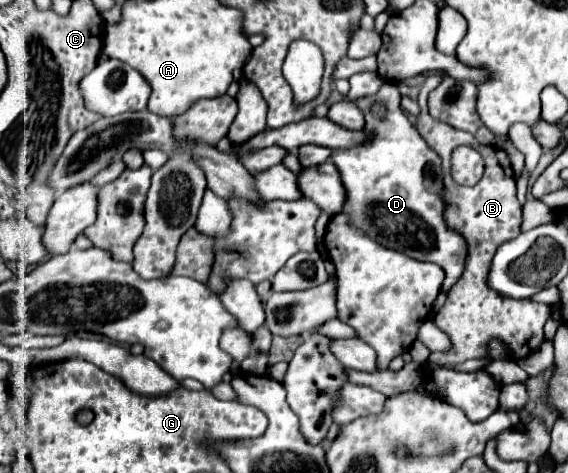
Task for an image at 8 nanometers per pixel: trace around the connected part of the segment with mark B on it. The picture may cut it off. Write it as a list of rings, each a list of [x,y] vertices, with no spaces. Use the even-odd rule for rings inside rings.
[[[442,74],[430,75],[424,81],[424,85],[420,87],[420,93],[418,93],[420,115],[416,117],[416,131],[442,157],[442,171],[444,171],[444,197],[442,197],[442,201],[446,203],[448,209],[452,207],[452,221],[448,221],[448,225],[466,239],[468,255],[466,255],[466,267],[464,267],[462,277],[452,285],[446,303],[442,305],[442,309],[434,317],[436,327],[442,329],[452,339],[452,351],[450,353],[432,353],[428,357],[428,361],[432,361],[440,367],[450,367],[450,365],[464,363],[468,359],[486,357],[484,347],[494,337],[508,345],[514,359],[526,357],[528,353],[534,353],[540,347],[540,343],[544,341],[542,329],[544,329],[544,323],[552,315],[552,307],[542,305],[542,303],[532,303],[532,301],[516,301],[516,299],[500,297],[492,289],[488,289],[488,285],[486,285],[488,265],[492,263],[496,249],[504,241],[510,241],[512,237],[520,235],[522,205],[516,197],[514,171],[510,169],[508,157],[500,149],[480,147],[470,133],[458,131],[458,129],[454,129],[446,123],[440,123],[428,115],[426,97],[430,93],[430,89],[437,87],[441,81]],[[458,145],[478,147],[478,151],[484,159],[484,165],[486,165],[484,177],[474,187],[456,185],[450,177],[450,153]]]

